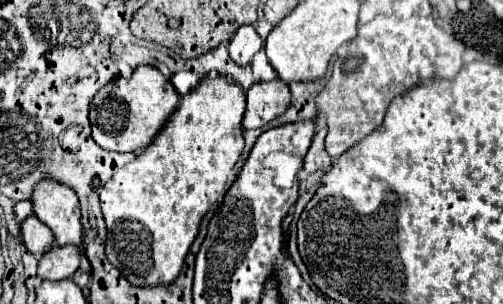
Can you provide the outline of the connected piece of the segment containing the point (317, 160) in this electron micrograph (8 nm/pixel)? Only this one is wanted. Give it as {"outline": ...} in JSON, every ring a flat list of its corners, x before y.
{"outline":[[322,128,318,134,314,134,312,138,312,146,304,158,304,172,306,174,314,174,316,170,322,170,322,172,328,172,332,168,332,162,330,162,330,156,328,152,324,150,324,138,326,138,326,128]]}

